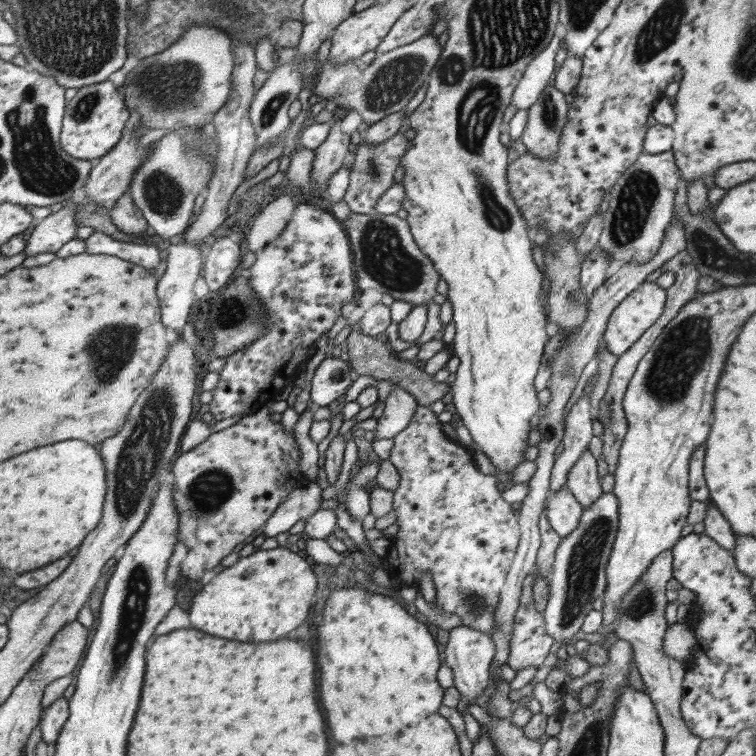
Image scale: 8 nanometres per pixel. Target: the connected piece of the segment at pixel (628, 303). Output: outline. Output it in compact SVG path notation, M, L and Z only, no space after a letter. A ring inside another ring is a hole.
M644 282L633 290L612 311L603 334L606 349L616 356L624 355L637 340L661 317L665 307L667 292L655 282Z

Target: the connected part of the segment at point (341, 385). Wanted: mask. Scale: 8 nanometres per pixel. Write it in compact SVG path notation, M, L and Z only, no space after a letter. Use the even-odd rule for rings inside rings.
M326 357L319 362L311 380L310 400L315 407L328 406L353 383L350 364L340 358Z

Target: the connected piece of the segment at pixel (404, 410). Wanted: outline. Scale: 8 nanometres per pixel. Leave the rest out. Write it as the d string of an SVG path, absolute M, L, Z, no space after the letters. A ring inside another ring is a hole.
M396 387L383 393L385 409L377 419L375 440L394 438L411 423L416 407L419 405L415 396L402 387Z

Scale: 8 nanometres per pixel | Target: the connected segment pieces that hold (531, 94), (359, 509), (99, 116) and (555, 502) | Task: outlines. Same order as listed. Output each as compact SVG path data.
M554 35L551 43L528 64L524 76L520 78L520 82L512 94L511 103L518 110L530 108L550 83L554 76L554 57L560 48L560 42L560 38Z
M370 461L348 481L342 499L346 505L345 509L354 520L362 521L367 514L371 513L368 485L375 481L379 470L380 464L375 461Z
M109 80L79 88L78 94L65 107L60 136L62 149L74 158L88 161L101 159L122 138L122 130L130 115L119 88Z
M566 485L555 493L551 491L545 506L550 526L562 539L578 526L583 506Z

